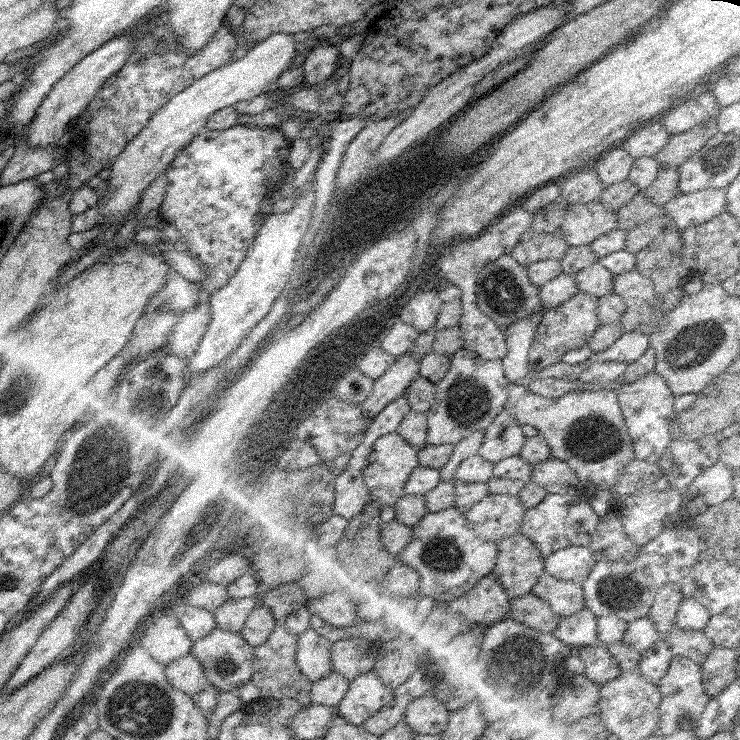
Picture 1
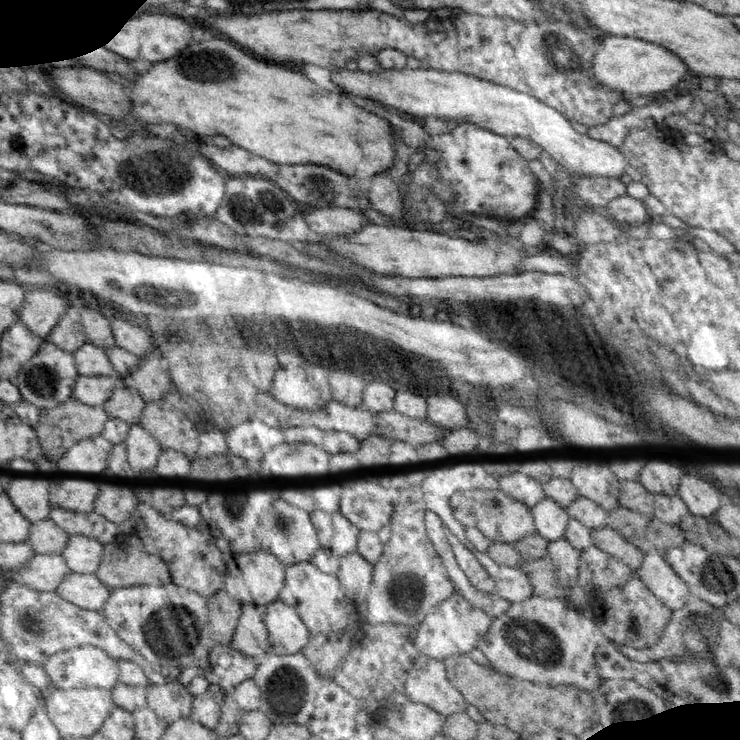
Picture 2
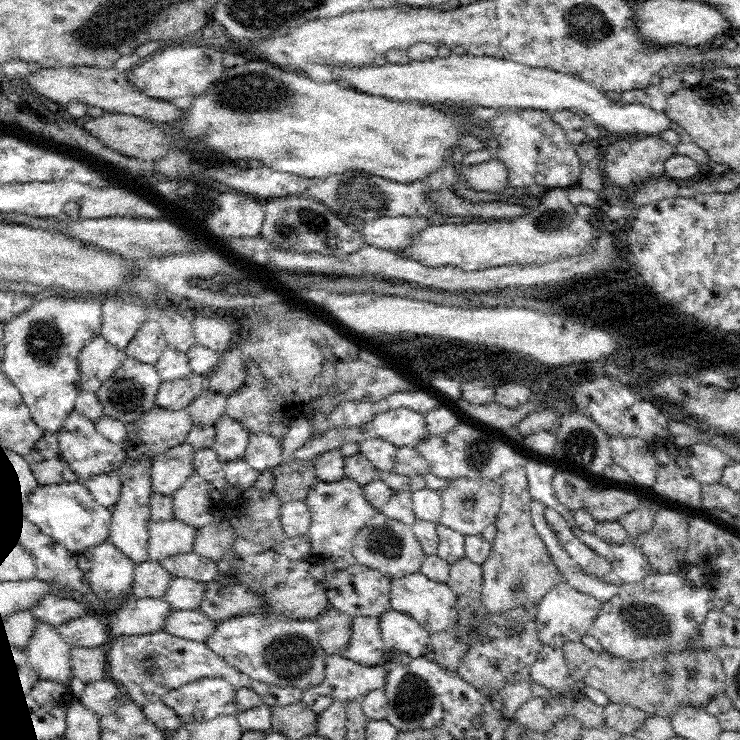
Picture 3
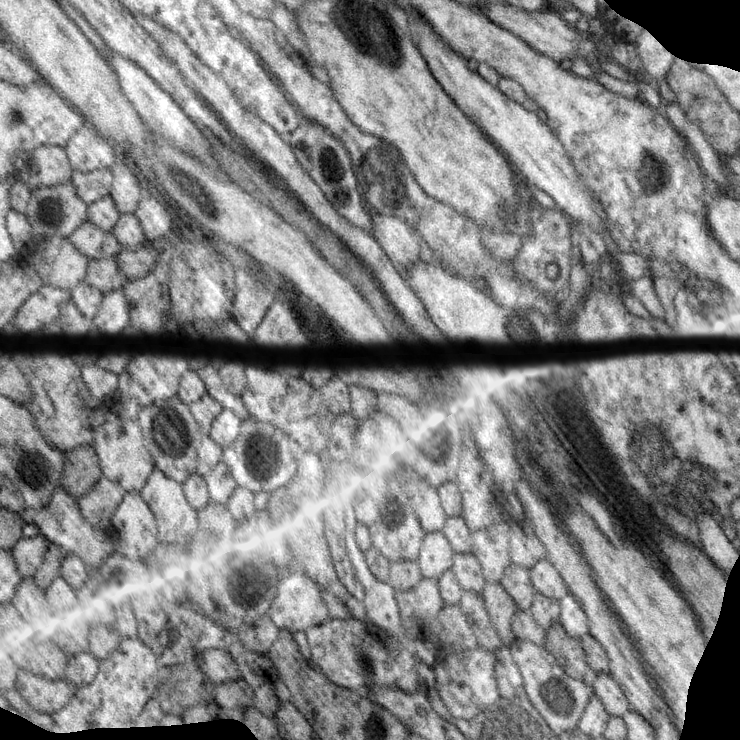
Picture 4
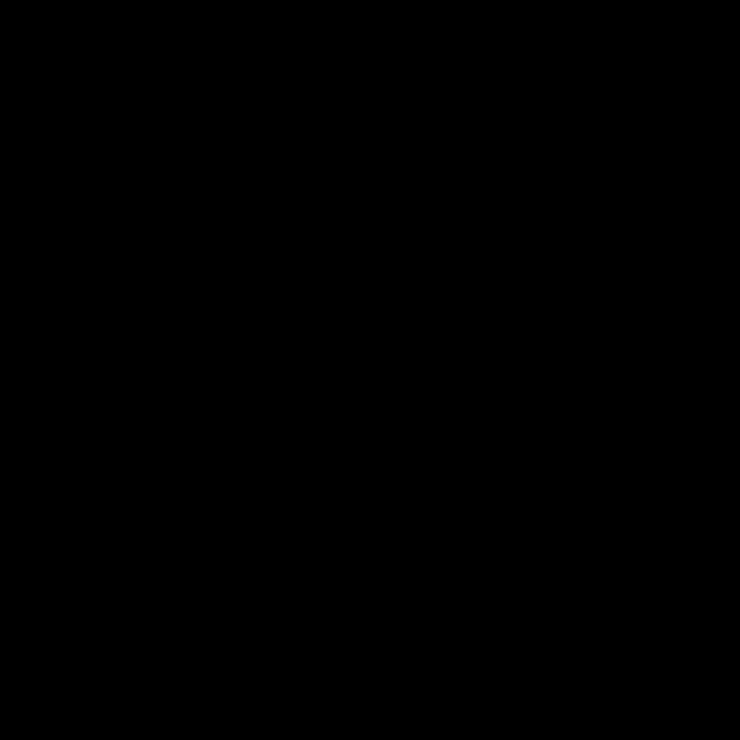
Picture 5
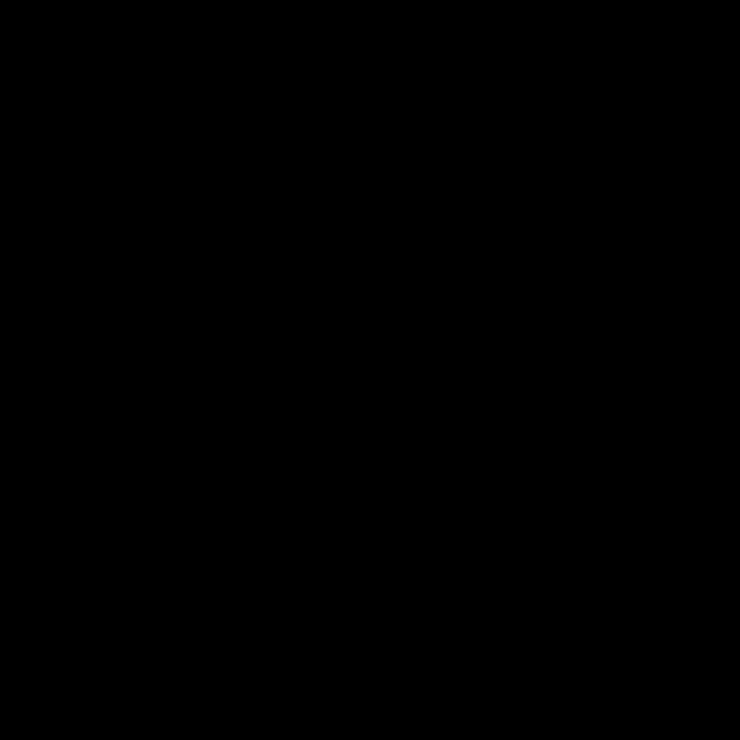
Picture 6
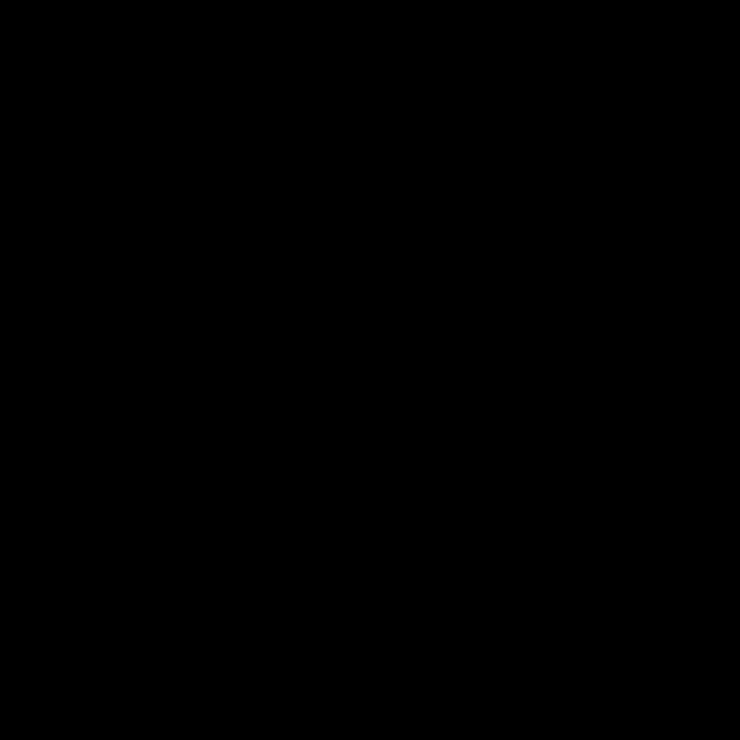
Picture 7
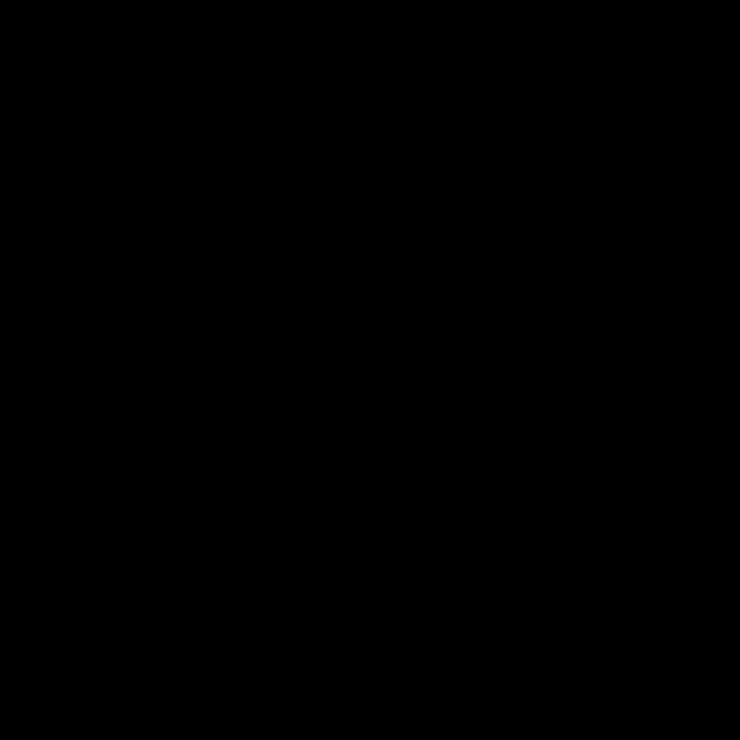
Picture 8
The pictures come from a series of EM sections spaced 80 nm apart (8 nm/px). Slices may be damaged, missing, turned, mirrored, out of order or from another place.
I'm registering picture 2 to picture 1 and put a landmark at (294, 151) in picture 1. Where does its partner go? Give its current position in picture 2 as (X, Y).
(531, 226)

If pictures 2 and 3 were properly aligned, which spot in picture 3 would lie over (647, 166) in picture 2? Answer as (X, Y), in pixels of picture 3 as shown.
(691, 122)

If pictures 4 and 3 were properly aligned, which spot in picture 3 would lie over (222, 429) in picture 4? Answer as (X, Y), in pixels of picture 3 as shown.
(421, 506)

